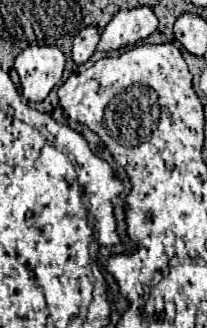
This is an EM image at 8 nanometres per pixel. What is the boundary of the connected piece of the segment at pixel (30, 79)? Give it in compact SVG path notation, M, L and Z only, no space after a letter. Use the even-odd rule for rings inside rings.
M30 45L16 57L16 71L22 83L22 95L30 101L44 101L52 87L62 79L66 57L58 47Z

